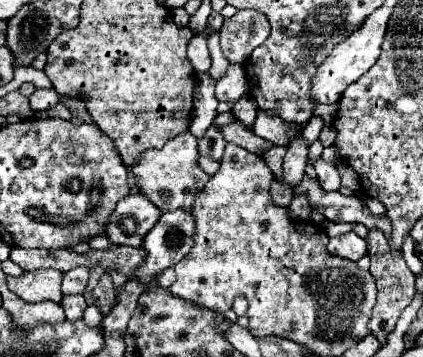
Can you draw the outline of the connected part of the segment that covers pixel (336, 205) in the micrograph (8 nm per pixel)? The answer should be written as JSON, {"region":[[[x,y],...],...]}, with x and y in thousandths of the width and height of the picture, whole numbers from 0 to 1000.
{"region":[[[707,515],[693,543],[721,543],[740,588],[754,588],[783,622],[858,622],[872,633],[896,633],[910,655],[924,655],[924,622],[915,605],[882,605],[844,549],[811,549],[806,538],[768,538],[754,515]]]}

